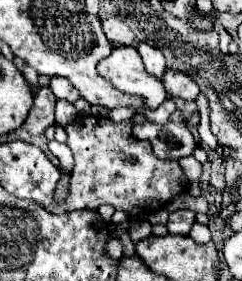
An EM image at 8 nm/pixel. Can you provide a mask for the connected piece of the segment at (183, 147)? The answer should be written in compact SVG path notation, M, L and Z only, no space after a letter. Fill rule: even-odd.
M179 109L171 113L171 117L165 125L153 123L145 115L139 115L139 113L133 115L131 121L135 123L131 137L135 141L149 141L153 147L153 153L159 159L187 157L197 147L195 137L187 129L185 117L181 115Z

